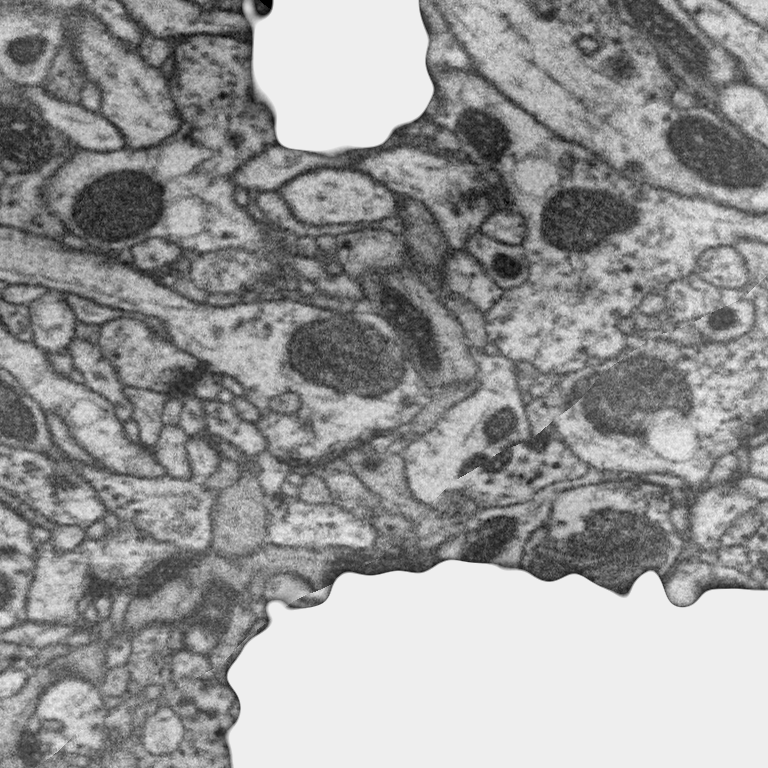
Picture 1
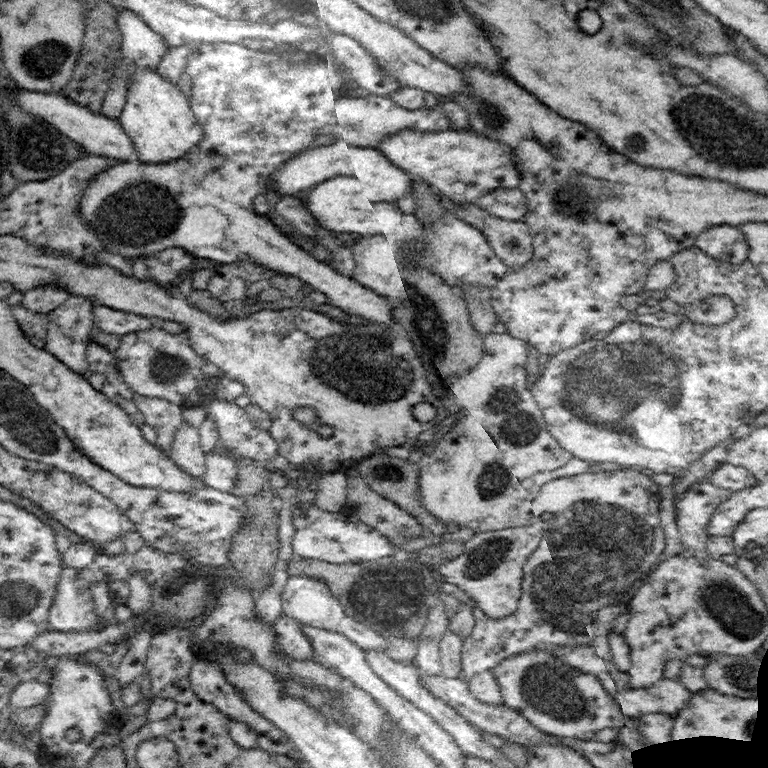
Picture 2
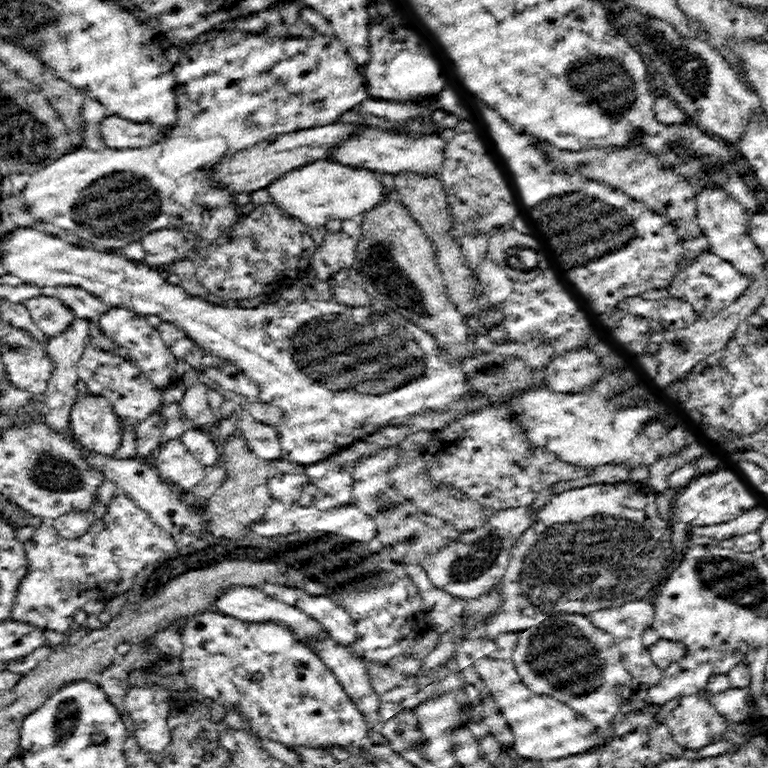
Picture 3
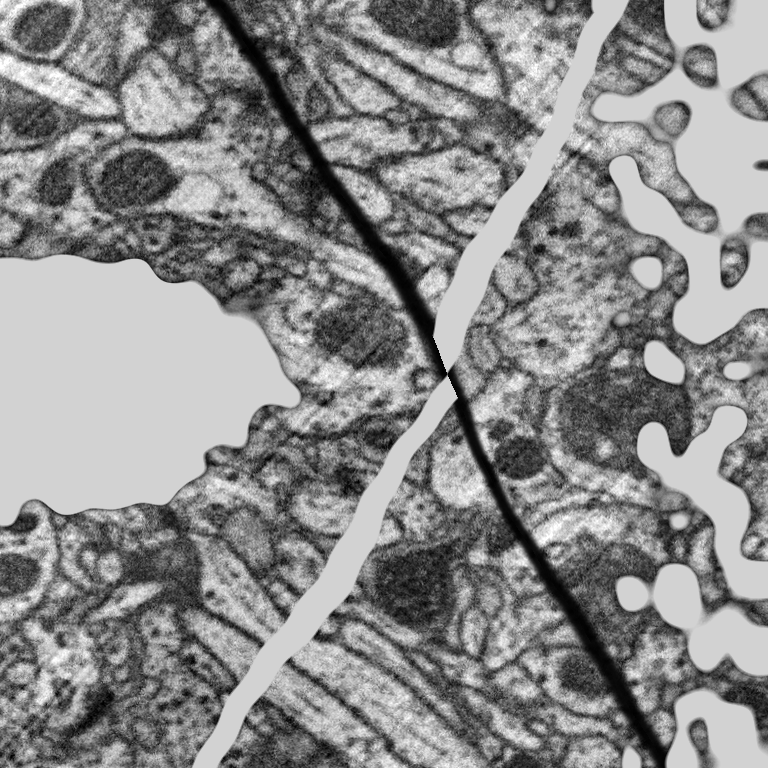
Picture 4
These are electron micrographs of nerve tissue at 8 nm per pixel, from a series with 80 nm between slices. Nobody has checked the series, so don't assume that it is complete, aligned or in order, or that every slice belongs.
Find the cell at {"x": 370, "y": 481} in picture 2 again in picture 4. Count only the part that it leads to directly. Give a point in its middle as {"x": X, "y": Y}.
{"x": 380, "y": 442}

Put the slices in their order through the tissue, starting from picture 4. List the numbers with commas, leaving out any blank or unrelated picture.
4, 2, 1, 3

